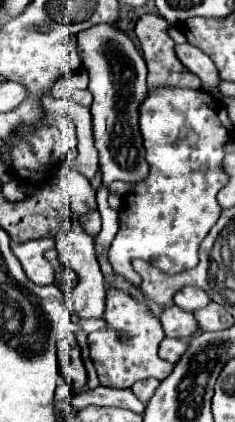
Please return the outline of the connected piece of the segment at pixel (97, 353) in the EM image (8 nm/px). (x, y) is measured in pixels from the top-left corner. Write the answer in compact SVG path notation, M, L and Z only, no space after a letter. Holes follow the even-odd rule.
M110 287L108 299L106 299L104 319L108 323L108 329L100 329L100 331L94 331L88 335L90 359L96 367L100 385L116 387L116 389L128 389L140 379L156 377L162 381L172 373L172 365L158 357L158 345L166 335L162 331L160 321L148 313L146 305L142 305L142 303L134 301L130 295ZM122 333L130 335L128 343L118 341L118 335L122 335Z

